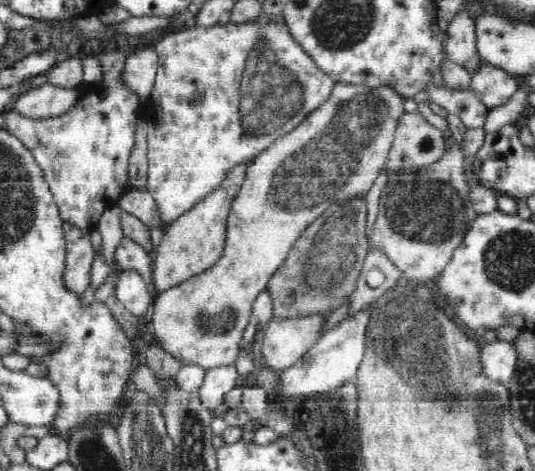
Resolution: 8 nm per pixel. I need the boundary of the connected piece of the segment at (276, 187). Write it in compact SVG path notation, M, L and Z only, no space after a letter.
M334 82L332 93L319 109L313 110L295 130L279 138L267 151L246 165L245 181L231 204L223 255L210 268L192 275L175 287L169 287L161 295L155 295L153 300L155 311L150 325L155 325L159 345L176 357L181 366L193 363L205 371L224 365L235 366L235 361L241 355L243 331L249 325L255 297L265 291L293 244L321 213L327 211L331 202L366 197L381 169L387 165L397 123L405 112L405 100L389 86L371 88Z

